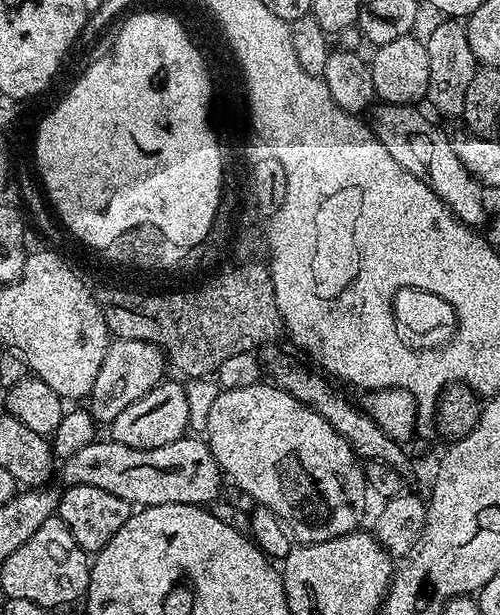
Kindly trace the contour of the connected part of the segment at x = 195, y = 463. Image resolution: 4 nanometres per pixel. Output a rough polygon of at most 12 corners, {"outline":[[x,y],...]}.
{"outline":[[207,440],[157,449],[91,441],[63,462],[65,486],[133,507],[207,506],[221,496]]}

